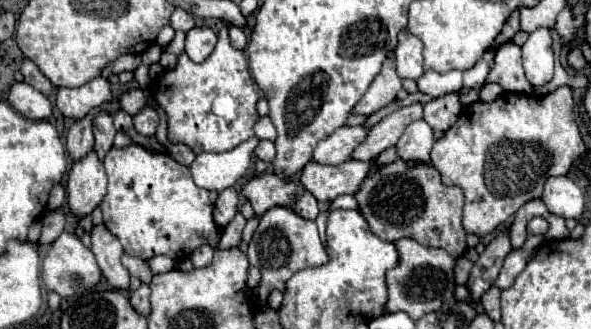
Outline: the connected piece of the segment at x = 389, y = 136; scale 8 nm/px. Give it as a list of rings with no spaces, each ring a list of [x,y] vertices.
[[[412,104],[406,108],[400,108],[392,114],[388,114],[386,118],[382,118],[378,124],[374,124],[368,130],[368,136],[362,144],[358,144],[352,152],[352,160],[372,160],[376,158],[382,150],[386,150],[388,146],[394,146],[398,142],[398,138],[402,136],[404,128],[422,118],[422,104]]]

